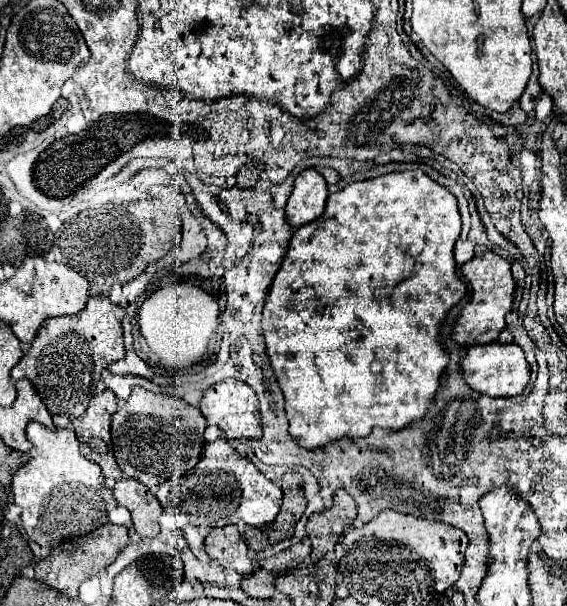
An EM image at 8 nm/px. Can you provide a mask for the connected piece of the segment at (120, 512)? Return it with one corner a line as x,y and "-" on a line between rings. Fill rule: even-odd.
118,505
114,511
110,511
110,521
112,521
112,523
118,523
118,525
126,525
128,529
134,527
134,525
132,525
130,511
128,511
126,507
120,507
120,505

